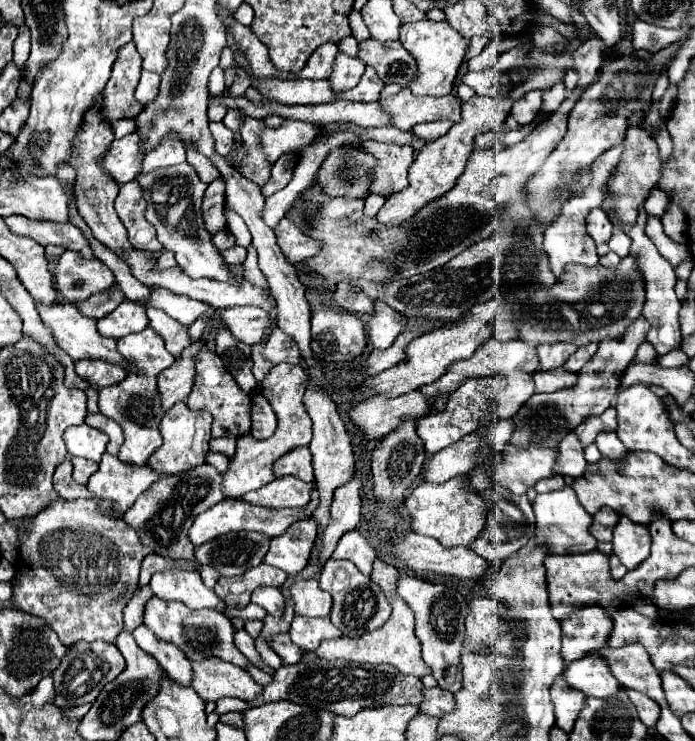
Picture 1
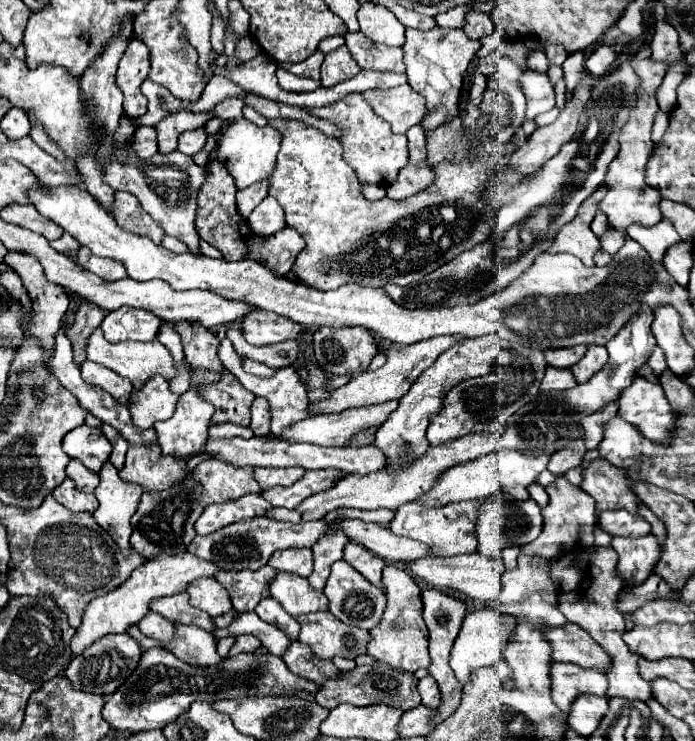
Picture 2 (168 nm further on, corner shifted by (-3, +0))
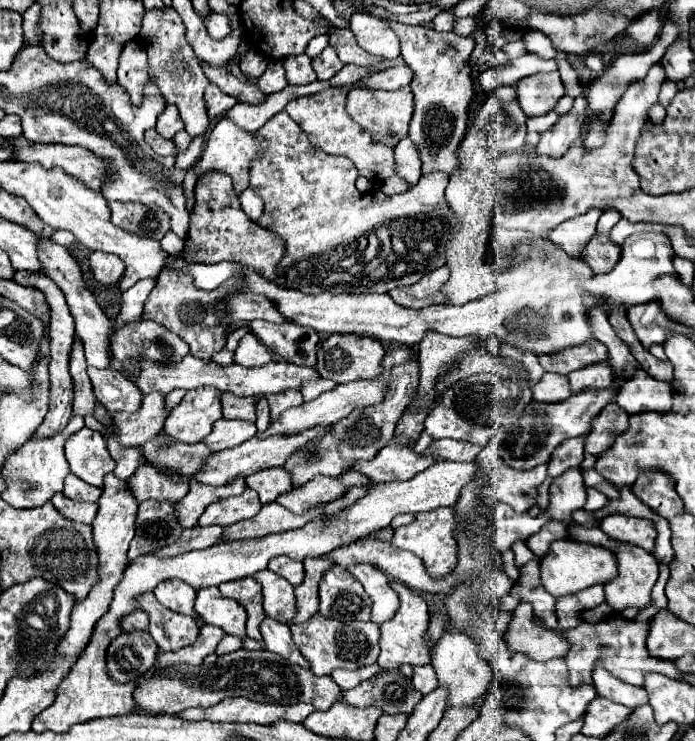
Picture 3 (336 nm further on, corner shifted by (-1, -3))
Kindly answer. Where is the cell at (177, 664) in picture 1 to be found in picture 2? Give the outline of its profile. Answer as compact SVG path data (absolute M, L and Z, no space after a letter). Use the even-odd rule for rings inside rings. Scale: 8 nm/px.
M151 611L139 621L139 629L143 635L147 635L151 639L159 639L163 643L171 643L175 639L173 623L167 623L167 619L163 619L161 615L155 615Z

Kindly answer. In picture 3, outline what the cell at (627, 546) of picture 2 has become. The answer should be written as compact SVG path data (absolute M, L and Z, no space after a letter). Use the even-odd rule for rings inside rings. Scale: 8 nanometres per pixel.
M571 524L569 526L569 536L573 540L579 540L579 542L589 542L589 544L599 544L599 546L605 546L609 550L613 550L619 558L619 576L609 582L605 586L605 598L607 598L607 604L615 610L615 612L623 612L627 608L635 608L635 610L643 610L651 604L651 590L659 578L659 564L657 560L653 558L651 552L643 550L643 548L637 548L633 544L625 544L625 542L613 542L611 538L605 538L605 534L601 534L601 530L595 526L595 528L587 528L587 526L579 526L579 524Z

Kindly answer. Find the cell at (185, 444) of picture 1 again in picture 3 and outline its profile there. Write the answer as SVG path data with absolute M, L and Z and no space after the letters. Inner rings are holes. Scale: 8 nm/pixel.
M215 386L195 388L169 414L163 430L183 444L195 444L211 432L211 426L219 418L223 418L221 392Z

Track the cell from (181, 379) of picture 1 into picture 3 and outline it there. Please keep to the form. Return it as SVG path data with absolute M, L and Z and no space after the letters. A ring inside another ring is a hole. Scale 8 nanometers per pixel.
M151 392L143 398L139 412L115 412L113 414L113 432L117 442L125 448L139 448L147 440L155 438L163 430L165 422L165 400L161 392Z

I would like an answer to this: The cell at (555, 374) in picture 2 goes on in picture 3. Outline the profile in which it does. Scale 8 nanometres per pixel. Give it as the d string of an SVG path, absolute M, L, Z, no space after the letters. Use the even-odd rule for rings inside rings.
M543 374L541 380L531 388L531 392L533 392L533 402L539 404L561 402L573 394L567 376L561 374Z

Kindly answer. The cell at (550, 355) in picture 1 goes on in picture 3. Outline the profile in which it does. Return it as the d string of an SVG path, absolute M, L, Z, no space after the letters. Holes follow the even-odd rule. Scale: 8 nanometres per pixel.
M587 340L579 346L563 348L553 354L541 354L539 364L543 366L545 372L555 372L567 376L573 370L587 368L593 364L609 364L607 356L607 346L597 342L597 340Z

